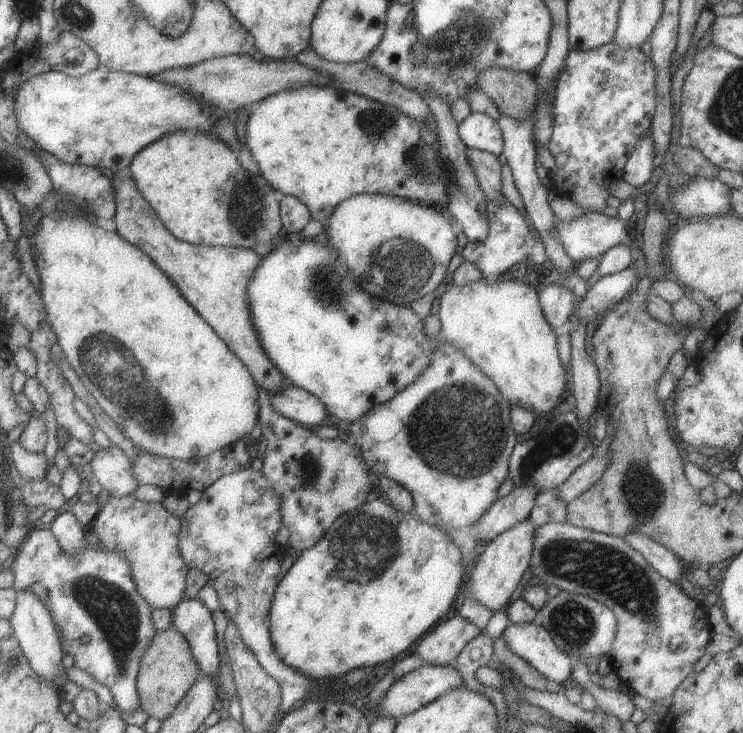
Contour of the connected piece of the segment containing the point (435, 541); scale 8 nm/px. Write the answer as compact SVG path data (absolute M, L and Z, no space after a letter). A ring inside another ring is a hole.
M376 493L362 506L338 516L330 525L330 528L322 535L322 538L314 546L300 552L292 566L280 578L269 610L268 625L272 644L287 667L293 668L296 672L308 678L318 678L318 680L340 679L351 670L360 667L374 667L380 662L394 660L398 654L406 652L424 632L428 632L450 610L452 602L456 597L458 598L459 590L463 590L464 574L462 552L447 532L422 521L416 514L397 511L380 494Z

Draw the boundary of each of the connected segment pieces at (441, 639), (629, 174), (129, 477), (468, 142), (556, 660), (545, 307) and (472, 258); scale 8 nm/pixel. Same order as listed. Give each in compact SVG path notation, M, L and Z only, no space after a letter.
M456 615L428 632L415 652L425 664L456 668L456 658L462 648L481 632L480 628Z
M651 132L638 141L623 168L621 177L638 191L648 187L653 177L655 158L653 142Z
M115 444L95 452L87 470L97 487L106 489L112 497L133 494L139 485L130 458Z
M473 112L459 124L459 135L466 147L499 155L503 152L503 134L497 120L484 113Z
M511 622L501 636L514 654L523 658L546 678L560 684L572 675L571 658L552 640L543 626L533 622Z
M552 283L539 293L542 312L550 326L560 328L566 324L573 311L575 294L561 284Z
M506 198L500 204L492 201L486 206L487 218L489 220L488 236L481 243L470 243L464 241L462 256L466 261L477 265L482 273L482 280L486 283L494 283L502 277L507 276L509 268L517 262L531 262L534 266L545 266L547 263L547 252L540 237L537 237L530 226L522 210L510 203Z

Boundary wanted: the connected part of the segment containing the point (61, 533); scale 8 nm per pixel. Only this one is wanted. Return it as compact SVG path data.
M72 511L57 516L52 522L51 531L60 548L69 556L75 557L83 551L87 527L83 526Z

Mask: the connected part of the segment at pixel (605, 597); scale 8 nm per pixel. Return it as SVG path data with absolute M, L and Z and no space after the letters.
M568 522L546 523L535 527L529 567L538 583L546 582L574 595L586 595L612 609L618 630L608 658L624 689L632 688L636 694L650 701L660 701L673 694L686 676L693 672L694 664L707 652L711 626L706 605L688 597L680 584L664 578L640 551L632 548L623 538L597 533Z

